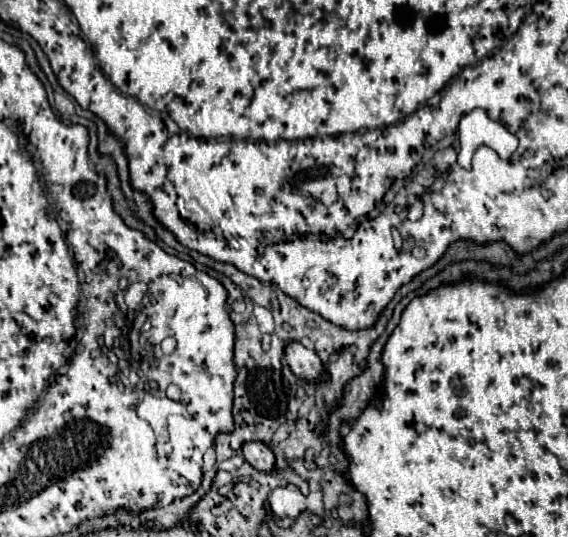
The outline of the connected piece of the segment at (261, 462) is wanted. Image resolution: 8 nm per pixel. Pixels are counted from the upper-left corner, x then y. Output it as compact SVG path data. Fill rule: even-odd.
M251 440L251 442L245 442L243 444L243 456L245 460L257 468L257 470L263 470L263 472L269 472L275 464L275 456L273 452L259 440Z

